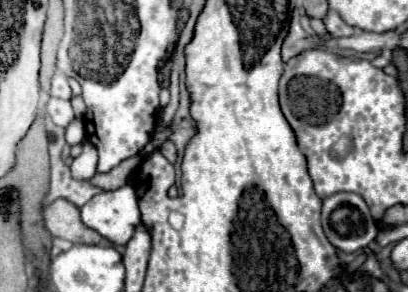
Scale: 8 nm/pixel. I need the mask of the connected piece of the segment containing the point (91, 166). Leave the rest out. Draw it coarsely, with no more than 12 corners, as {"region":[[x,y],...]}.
{"region":[[91,143],[71,163],[75,179],[91,179],[97,173],[99,155]]}

